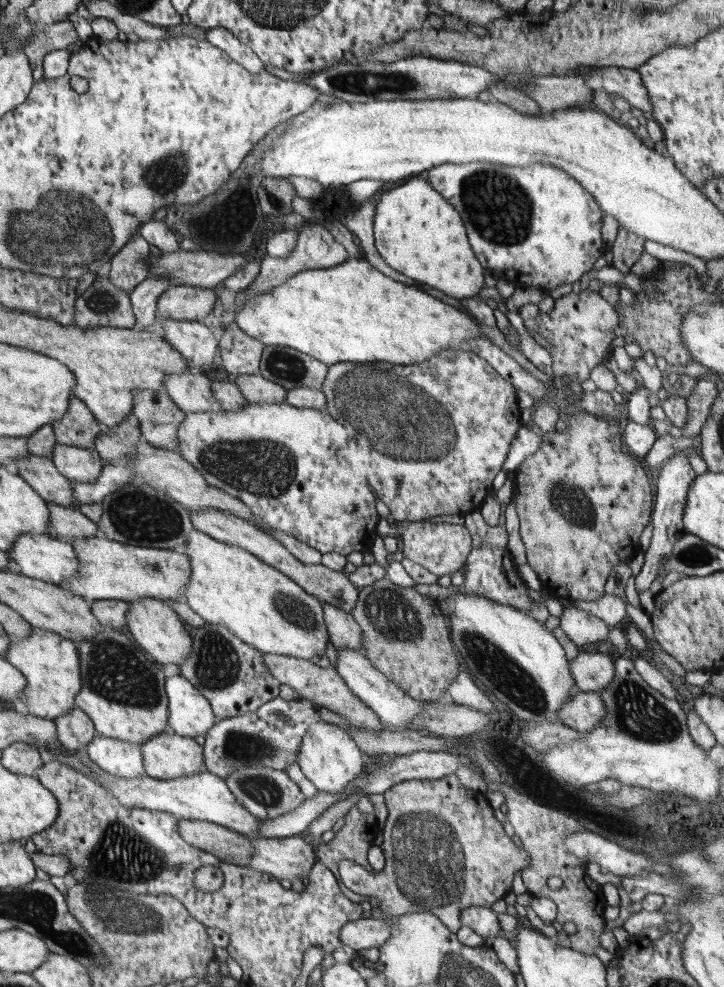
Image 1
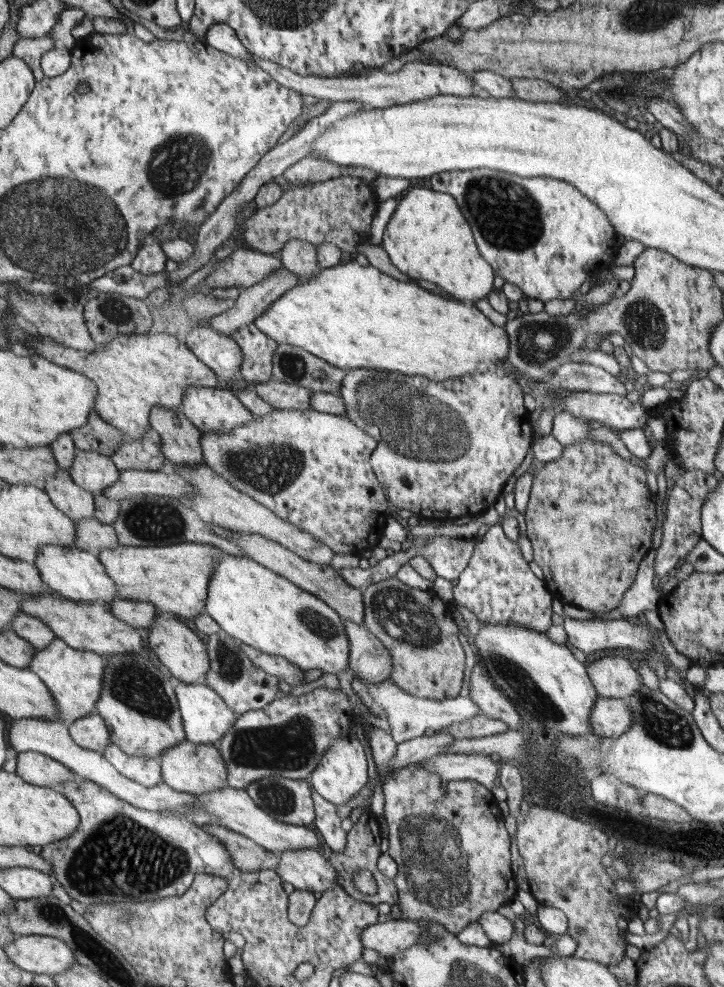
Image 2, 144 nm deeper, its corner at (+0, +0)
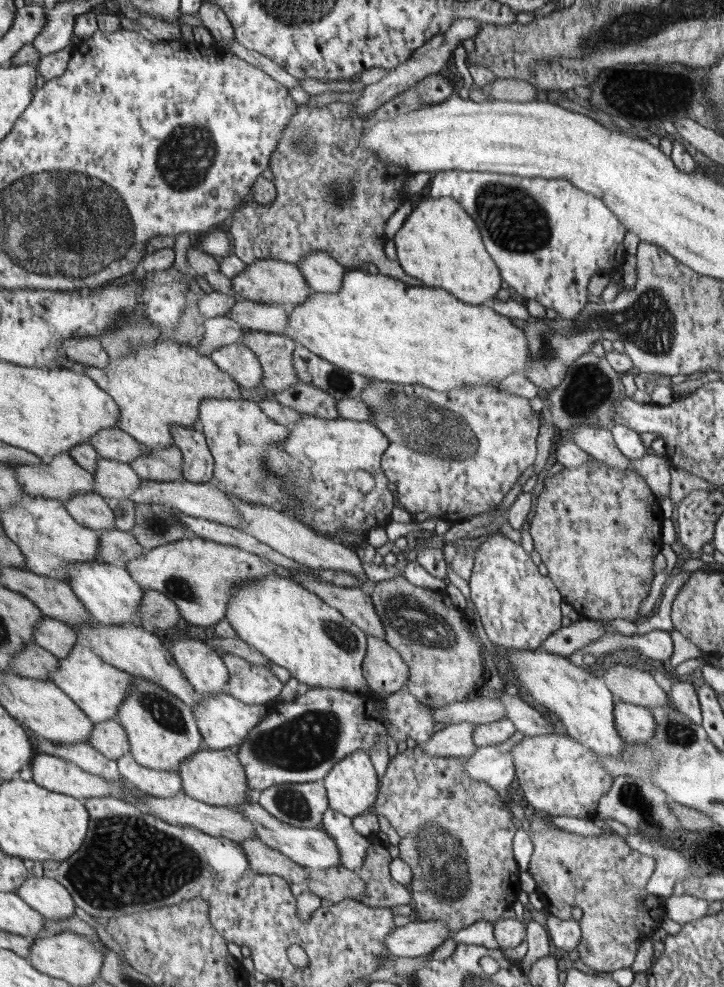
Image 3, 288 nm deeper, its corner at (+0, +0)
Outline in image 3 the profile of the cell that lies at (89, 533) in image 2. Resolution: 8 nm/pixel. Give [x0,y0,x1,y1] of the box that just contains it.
[99,530,145,568]

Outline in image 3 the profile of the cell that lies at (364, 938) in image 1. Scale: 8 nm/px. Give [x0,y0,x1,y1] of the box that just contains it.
[383,918,449,958]

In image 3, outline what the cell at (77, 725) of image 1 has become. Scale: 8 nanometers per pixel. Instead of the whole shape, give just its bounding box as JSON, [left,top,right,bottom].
[87,720,131,762]

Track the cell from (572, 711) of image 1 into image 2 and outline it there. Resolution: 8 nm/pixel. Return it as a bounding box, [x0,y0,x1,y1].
[589,698,633,738]

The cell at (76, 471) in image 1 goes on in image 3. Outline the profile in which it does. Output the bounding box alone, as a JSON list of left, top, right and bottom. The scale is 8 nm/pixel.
[91,458,141,500]

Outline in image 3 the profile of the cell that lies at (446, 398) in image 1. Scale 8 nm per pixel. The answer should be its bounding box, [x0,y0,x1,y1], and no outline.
[361,380,541,524]

